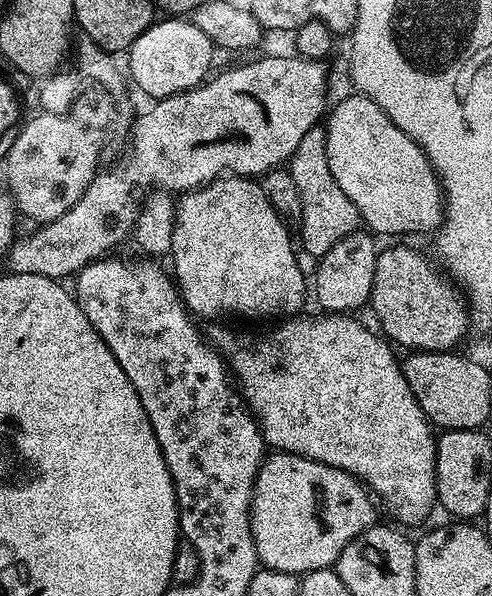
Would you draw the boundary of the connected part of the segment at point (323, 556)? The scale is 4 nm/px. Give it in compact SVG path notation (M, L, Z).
M272 452L259 468L251 494L251 534L259 565L264 569L296 575L332 568L341 551L345 551L357 535L376 524L375 505L377 509L376 498L363 482L344 469L329 467L320 461L302 457L300 453Z

